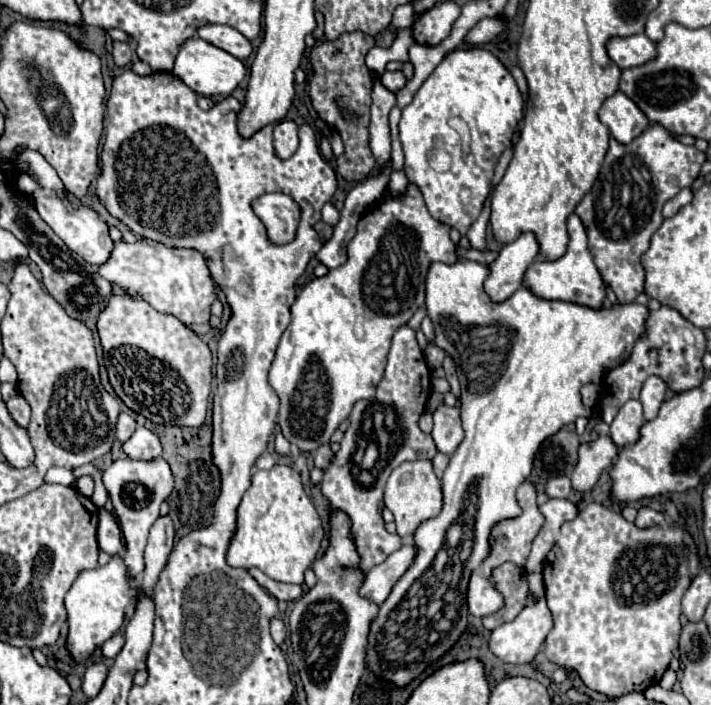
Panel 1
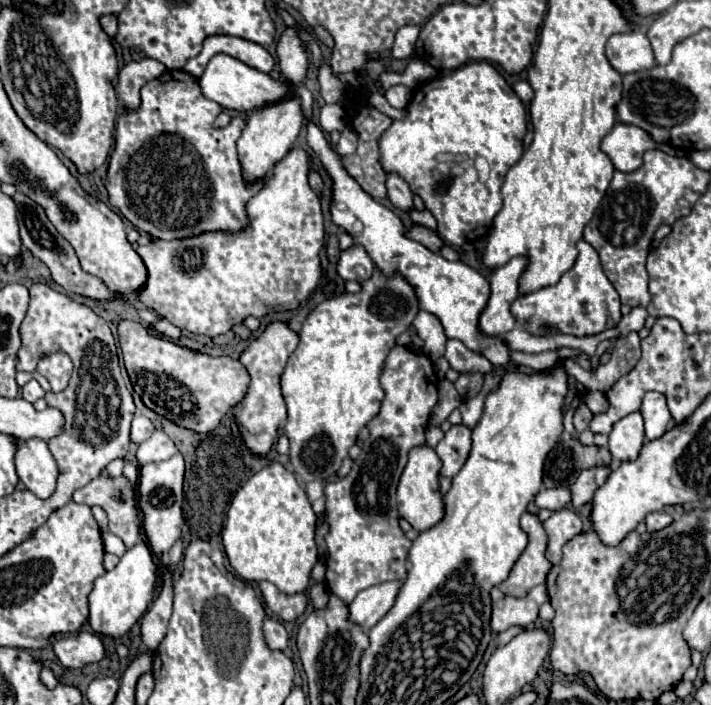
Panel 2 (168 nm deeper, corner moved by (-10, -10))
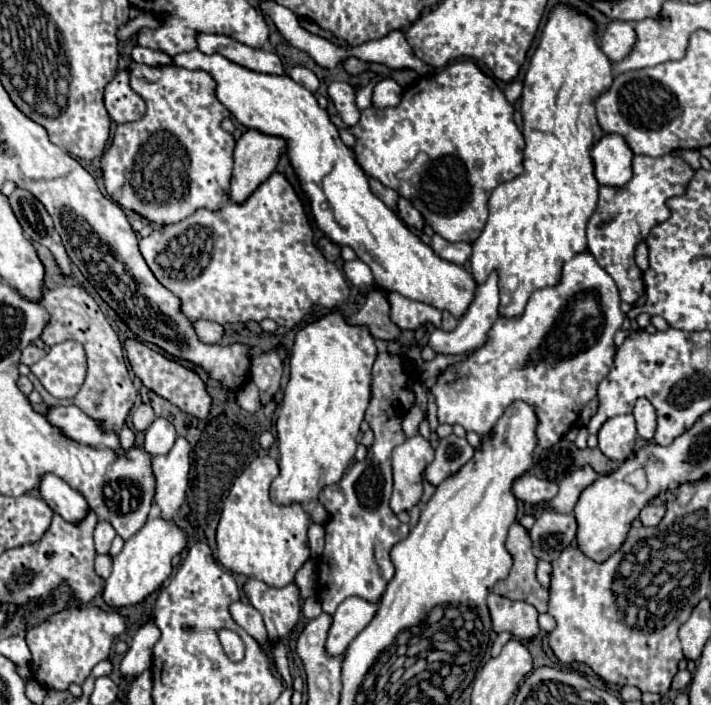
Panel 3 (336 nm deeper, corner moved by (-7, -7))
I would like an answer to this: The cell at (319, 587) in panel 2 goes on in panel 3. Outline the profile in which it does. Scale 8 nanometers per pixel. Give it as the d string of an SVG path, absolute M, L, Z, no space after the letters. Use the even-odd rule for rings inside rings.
M311 596L311 598L307 598L307 600L303 602L303 616L305 616L307 620L317 618L321 612L323 612L323 610L321 610L321 604L317 602L315 596Z

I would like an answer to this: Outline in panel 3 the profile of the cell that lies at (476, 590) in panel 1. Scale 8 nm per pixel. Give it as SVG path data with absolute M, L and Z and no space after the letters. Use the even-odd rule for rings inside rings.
M489 594L487 606L493 620L493 630L503 632L507 630L511 636L519 640L533 640L539 634L537 616L539 612L525 602L513 602L509 598Z

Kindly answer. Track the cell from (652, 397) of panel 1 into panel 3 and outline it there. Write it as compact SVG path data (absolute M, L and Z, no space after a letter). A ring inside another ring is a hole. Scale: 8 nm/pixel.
M641 398L635 402L633 408L633 416L635 416L635 428L637 428L637 436L641 436L643 440L651 440L653 432L655 432L655 422L657 422L657 414L655 408L649 404L649 400Z

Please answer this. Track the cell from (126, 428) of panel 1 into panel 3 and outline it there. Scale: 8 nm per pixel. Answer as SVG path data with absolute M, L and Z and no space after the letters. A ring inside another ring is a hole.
M141 404L139 408L133 410L131 414L131 422L133 422L133 428L135 430L145 430L149 428L149 424L155 420L155 412L151 408L151 404Z

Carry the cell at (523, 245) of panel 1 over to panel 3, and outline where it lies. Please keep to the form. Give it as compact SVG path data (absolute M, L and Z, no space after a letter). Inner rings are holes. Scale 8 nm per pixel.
M491 272L487 282L477 286L475 298L469 304L469 308L465 310L465 314L459 318L455 330L445 332L441 328L431 330L427 346L433 348L435 354L467 354L473 348L477 348L477 344L481 344L481 340L485 340L485 332L489 332L489 328L493 326L493 322L497 320L497 308L499 308L499 288L497 288L497 274Z

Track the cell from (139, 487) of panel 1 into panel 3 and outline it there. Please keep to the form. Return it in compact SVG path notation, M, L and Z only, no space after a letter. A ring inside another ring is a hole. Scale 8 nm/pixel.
M179 436L175 446L163 454L153 458L153 472L157 478L157 494L155 504L161 506L163 518L171 520L179 506L185 500L185 492L189 488L189 468L191 468L191 444Z

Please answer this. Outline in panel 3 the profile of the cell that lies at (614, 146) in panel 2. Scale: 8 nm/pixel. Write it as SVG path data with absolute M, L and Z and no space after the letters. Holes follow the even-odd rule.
M607 134L603 136L591 150L591 160L595 164L593 174L595 180L601 186L611 186L611 188L621 188L625 186L631 176L631 160L633 152L625 144L623 136L617 134Z

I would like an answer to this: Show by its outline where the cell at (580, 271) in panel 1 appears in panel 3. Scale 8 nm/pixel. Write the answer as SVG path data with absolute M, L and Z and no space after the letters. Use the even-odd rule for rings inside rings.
M589 252L577 254L563 266L563 278L559 286L533 292L521 318L495 320L479 348L475 348L463 360L449 364L447 370L439 374L435 386L431 388L431 394L437 402L439 424L461 424L465 430L481 430L477 432L479 436L489 436L497 422L481 424L481 420L499 420L509 404L523 400L535 408L539 420L535 432L537 446L551 448L569 428L577 424L583 406L597 394L599 382L609 374L613 366L617 352L613 336L625 318L619 304L619 290L613 284L613 278L593 260L593 256L589 256Z

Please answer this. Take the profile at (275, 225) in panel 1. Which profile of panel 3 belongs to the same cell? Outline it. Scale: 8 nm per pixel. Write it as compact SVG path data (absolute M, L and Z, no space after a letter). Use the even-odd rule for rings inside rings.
M279 172L271 174L245 204L227 202L219 210L197 210L179 224L155 228L153 234L139 240L139 248L155 278L179 296L181 310L189 320L227 324L271 318L283 328L293 328L313 310L313 306L339 308L349 298L345 276L315 248L305 208L293 186Z

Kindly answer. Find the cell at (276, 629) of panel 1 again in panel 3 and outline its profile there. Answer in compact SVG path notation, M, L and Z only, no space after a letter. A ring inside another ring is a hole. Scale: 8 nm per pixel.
M233 602L229 606L229 614L259 644L265 644L265 624L261 624L261 614L255 608L249 608L245 602Z

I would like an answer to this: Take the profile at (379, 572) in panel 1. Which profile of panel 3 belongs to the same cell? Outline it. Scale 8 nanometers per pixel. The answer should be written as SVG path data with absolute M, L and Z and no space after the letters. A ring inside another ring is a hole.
M357 596L341 602L337 612L333 614L329 636L325 642L327 656L343 656L349 642L373 620L375 612L377 604L365 604L365 600L357 600Z

